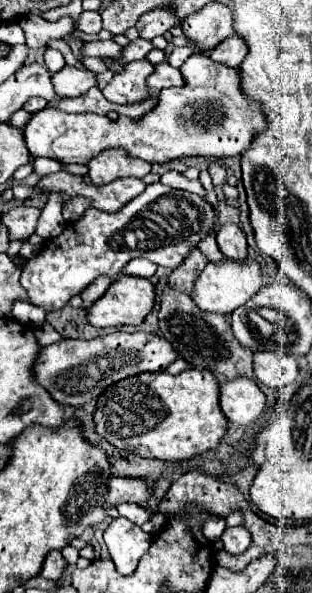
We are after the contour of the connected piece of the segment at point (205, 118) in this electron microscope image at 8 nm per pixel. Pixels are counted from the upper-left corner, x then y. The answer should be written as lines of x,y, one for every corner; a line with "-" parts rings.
205,53
191,55
181,67
183,85
163,89
157,107
141,121
119,117
111,121
93,113
63,113
55,107
45,107
33,113
23,127
25,145
31,157
49,157
61,163
89,163
103,149
121,147
133,157
149,163
167,163
177,157
233,157
249,149
257,129
263,129
265,119
259,105
247,101
241,93
237,69
213,63

